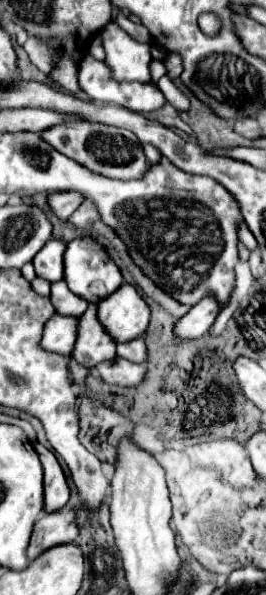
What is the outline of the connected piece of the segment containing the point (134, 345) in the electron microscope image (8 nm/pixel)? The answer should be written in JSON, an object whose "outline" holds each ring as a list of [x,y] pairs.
{"outline":[[[133,338],[129,342],[121,342],[117,344],[117,354],[123,358],[145,358],[147,350],[145,350],[145,342],[143,338]]]}

